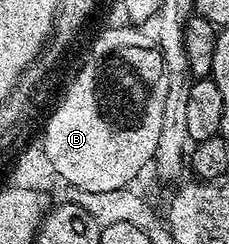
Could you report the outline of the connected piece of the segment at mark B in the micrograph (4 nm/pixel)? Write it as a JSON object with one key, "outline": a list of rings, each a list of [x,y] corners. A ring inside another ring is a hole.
{"outline":[[[108,25],[92,43],[80,72],[64,91],[56,112],[48,119],[42,138],[46,157],[58,173],[66,177],[70,186],[77,186],[92,193],[122,189],[131,179],[153,162],[158,133],[161,132],[162,109],[165,108],[168,87],[163,55],[155,41],[136,25]]]}

